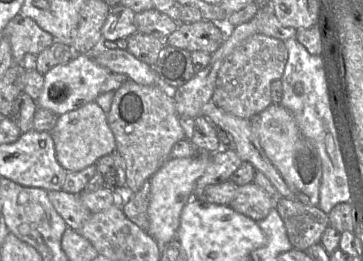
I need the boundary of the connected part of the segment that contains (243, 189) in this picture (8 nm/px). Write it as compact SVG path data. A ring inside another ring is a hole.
M248 183L238 186L236 196L229 206L254 221L260 221L275 207L275 198L258 185Z

